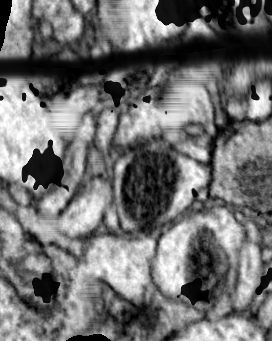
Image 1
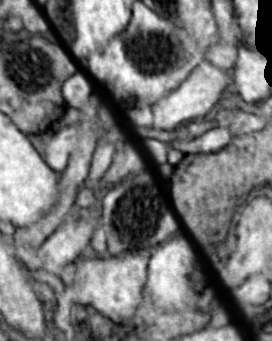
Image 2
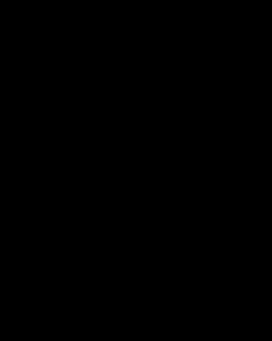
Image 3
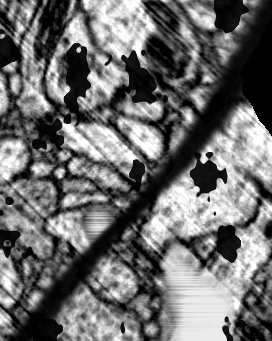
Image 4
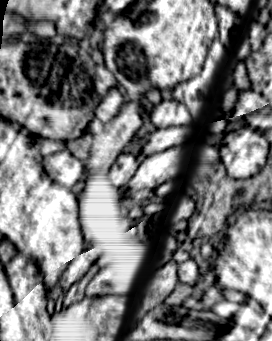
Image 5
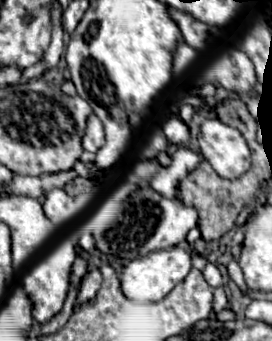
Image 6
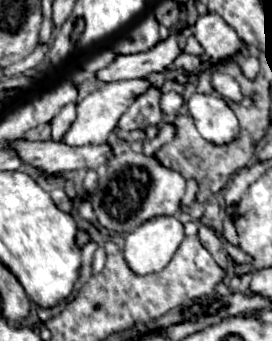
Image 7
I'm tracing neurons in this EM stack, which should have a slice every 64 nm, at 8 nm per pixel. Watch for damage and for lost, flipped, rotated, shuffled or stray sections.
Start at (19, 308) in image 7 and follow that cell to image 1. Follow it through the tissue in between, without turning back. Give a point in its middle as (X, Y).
(81, 219)

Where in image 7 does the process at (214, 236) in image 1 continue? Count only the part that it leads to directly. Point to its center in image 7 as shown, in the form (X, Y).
(147, 250)

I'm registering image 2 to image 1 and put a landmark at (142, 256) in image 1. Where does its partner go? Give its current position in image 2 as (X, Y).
(131, 277)

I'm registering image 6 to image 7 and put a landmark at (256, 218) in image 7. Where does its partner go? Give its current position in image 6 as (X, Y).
(262, 254)

